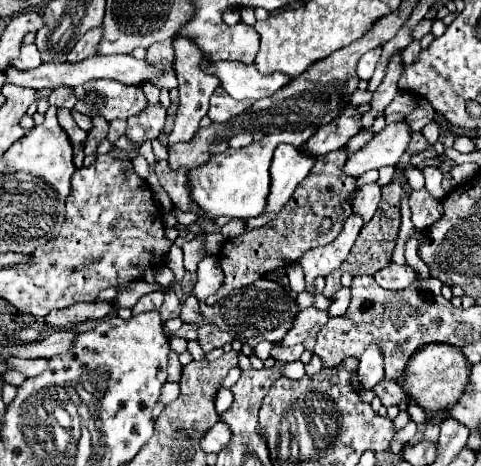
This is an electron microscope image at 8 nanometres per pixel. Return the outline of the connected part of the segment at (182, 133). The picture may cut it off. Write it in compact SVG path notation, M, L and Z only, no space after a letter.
M175 36L173 48L175 48L175 74L177 74L177 80L179 80L179 98L181 98L181 104L179 104L177 114L175 114L175 128L169 134L167 146L173 146L177 142L189 142L193 138L193 134L199 130L199 120L209 110L209 98L211 98L211 94L219 86L217 76L205 74L205 72L199 70L199 62L203 60L203 54L197 50L197 46L193 46L193 42Z

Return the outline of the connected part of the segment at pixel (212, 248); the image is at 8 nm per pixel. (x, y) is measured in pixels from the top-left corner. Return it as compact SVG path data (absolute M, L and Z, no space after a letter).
M217 232L217 234L207 234L205 236L205 244L207 244L207 256L211 254L217 254L219 252L219 244L223 244L223 236Z

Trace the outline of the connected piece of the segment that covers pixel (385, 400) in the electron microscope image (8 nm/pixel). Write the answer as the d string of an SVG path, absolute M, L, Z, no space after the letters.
M383 378L375 388L373 392L381 398L381 404L383 406L393 406L393 404L401 404L403 400L407 400L407 394L405 390L397 384L397 380L393 378Z

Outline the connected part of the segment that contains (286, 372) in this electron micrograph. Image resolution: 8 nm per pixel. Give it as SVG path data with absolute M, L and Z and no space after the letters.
M300 360L289 363L283 369L283 375L293 380L301 379L305 375L305 366Z

